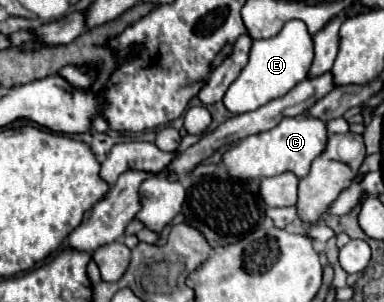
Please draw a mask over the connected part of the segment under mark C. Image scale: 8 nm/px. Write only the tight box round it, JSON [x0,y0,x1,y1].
[221,113,329,179]

